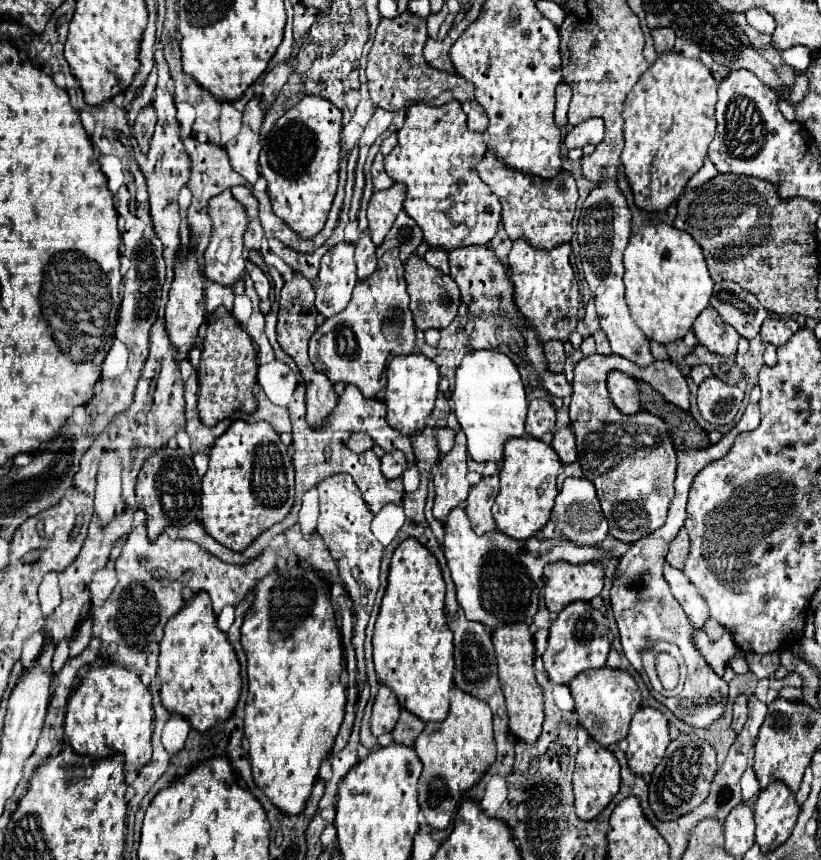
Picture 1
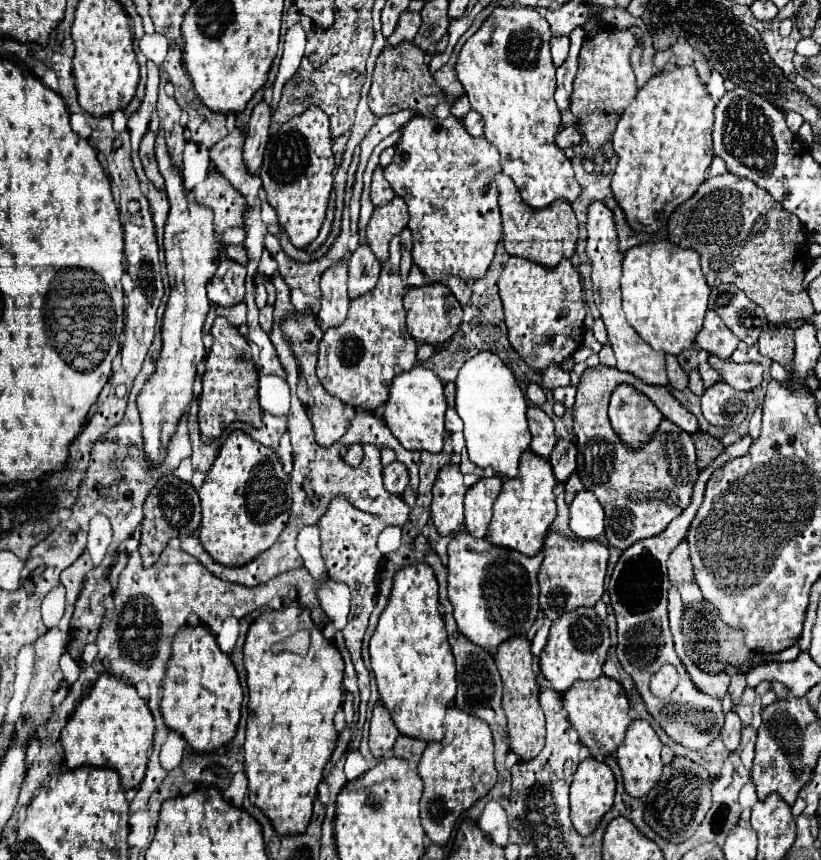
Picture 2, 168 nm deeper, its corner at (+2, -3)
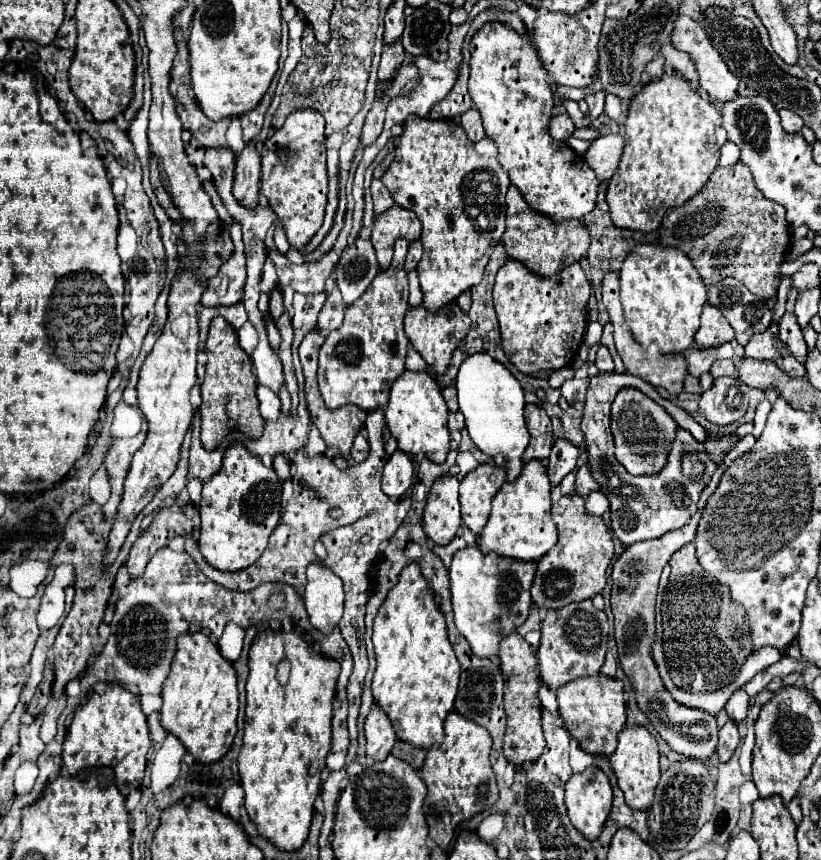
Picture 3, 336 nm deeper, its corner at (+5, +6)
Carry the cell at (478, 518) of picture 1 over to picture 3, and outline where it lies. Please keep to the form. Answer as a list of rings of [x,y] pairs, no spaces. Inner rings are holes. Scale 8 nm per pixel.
[[[484,463],[460,481],[460,505],[464,525],[480,535],[490,515],[490,501],[506,481],[506,469]]]

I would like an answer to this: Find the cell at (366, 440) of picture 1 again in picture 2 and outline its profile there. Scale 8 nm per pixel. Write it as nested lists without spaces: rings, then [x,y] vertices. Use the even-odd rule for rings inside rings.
[[[353,444],[353,446],[349,446],[347,448],[347,454],[345,454],[345,458],[343,458],[351,468],[357,468],[359,464],[361,464],[361,460],[363,460],[363,446],[361,444]]]

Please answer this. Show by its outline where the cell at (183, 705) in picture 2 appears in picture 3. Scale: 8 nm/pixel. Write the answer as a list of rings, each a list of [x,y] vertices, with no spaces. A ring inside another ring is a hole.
[[[202,631],[180,635],[170,675],[162,687],[162,727],[168,733],[174,733],[194,759],[214,763],[232,747],[236,735],[236,715],[238,689],[234,665],[220,655],[218,645],[202,635]]]

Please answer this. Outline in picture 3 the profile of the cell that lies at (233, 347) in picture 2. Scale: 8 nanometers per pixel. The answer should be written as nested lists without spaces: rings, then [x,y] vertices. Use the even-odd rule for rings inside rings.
[[[214,317],[210,323],[210,333],[206,341],[206,375],[202,379],[202,405],[200,405],[200,417],[202,417],[202,445],[206,449],[216,449],[216,445],[224,439],[224,435],[230,429],[240,429],[248,437],[260,437],[264,419],[258,411],[258,399],[256,399],[256,377],[252,373],[252,363],[248,353],[240,349],[236,331],[228,321],[222,317]]]

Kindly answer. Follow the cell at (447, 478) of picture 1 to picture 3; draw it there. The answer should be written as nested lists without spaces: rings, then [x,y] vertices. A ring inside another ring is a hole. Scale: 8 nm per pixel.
[[[442,475],[434,481],[424,507],[424,533],[436,545],[446,545],[456,535],[460,523],[458,477]]]

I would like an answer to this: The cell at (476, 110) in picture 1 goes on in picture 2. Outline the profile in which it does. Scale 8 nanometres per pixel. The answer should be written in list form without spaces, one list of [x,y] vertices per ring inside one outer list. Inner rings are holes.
[[[469,112],[463,120],[463,126],[465,126],[465,130],[473,136],[473,138],[479,138],[479,136],[483,136],[483,118],[481,118],[481,114],[477,114],[477,112]]]

